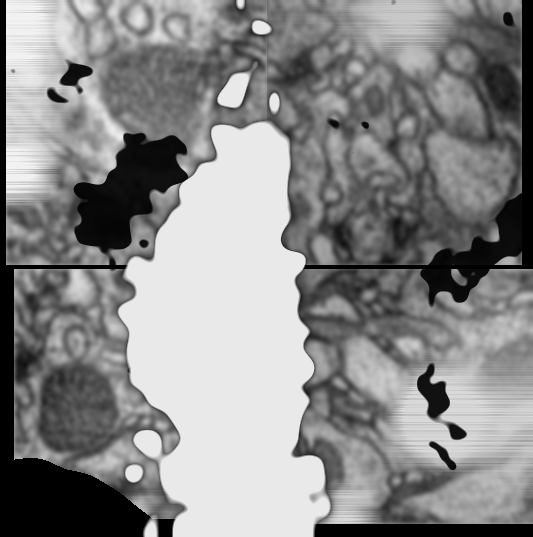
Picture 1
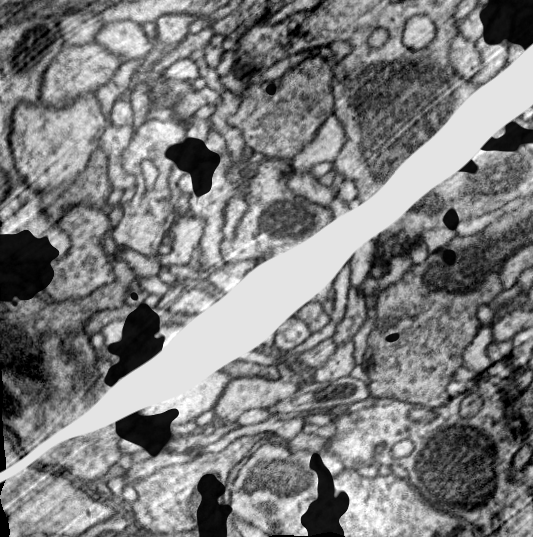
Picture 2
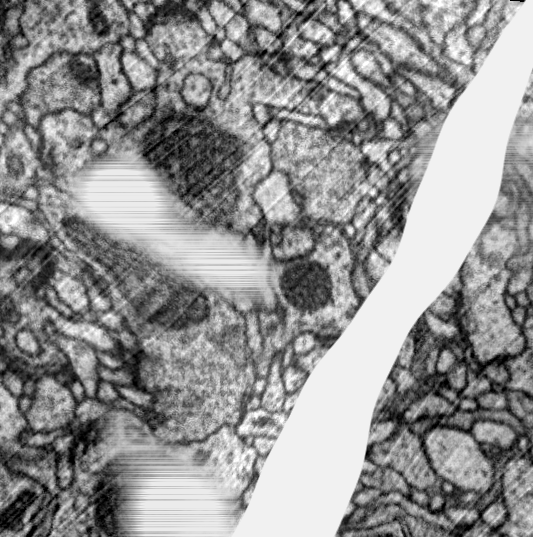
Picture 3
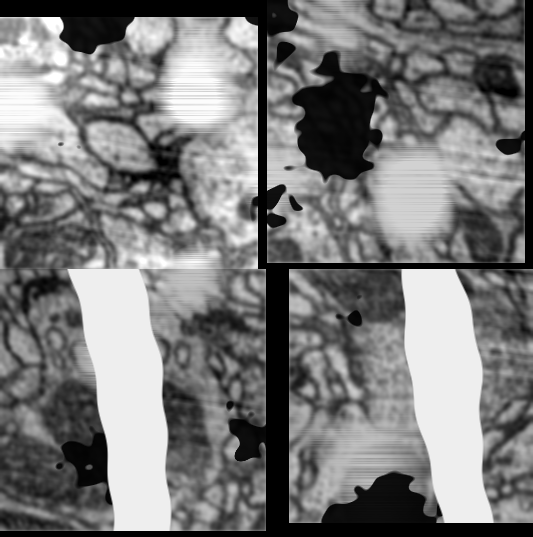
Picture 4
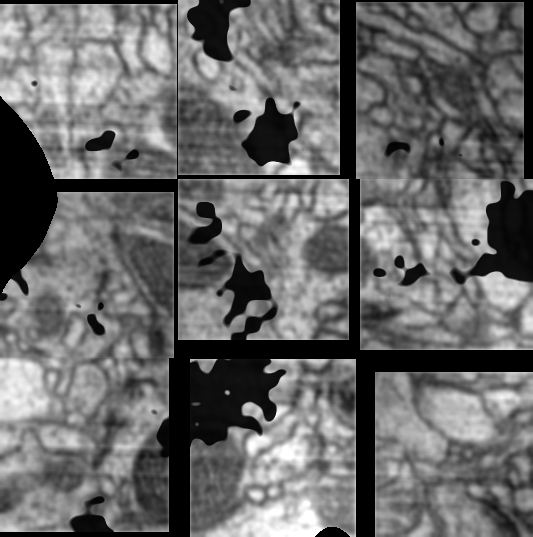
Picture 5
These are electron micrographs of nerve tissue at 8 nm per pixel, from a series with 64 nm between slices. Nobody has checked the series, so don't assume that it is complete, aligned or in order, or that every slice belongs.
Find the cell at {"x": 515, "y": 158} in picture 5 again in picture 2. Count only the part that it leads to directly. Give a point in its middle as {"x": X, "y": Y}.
{"x": 48, "y": 149}

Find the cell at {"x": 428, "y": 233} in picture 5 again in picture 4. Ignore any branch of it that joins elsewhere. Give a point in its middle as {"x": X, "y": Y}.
{"x": 353, "y": 251}

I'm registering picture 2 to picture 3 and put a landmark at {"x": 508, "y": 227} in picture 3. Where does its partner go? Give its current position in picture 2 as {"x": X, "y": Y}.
{"x": 153, "y": 119}

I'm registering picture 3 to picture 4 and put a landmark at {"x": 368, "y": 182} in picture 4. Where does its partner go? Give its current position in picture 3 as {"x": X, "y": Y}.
{"x": 397, "y": 212}

